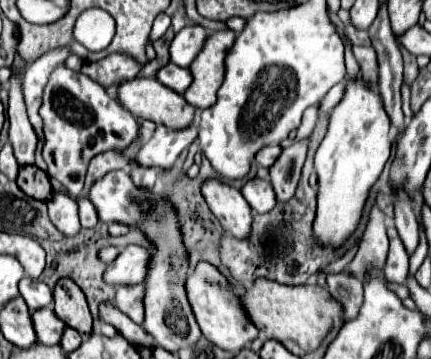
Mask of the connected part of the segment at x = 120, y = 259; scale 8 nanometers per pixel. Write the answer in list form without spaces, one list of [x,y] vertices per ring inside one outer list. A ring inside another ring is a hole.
[[[131,244],[117,256],[117,262],[109,264],[105,280],[109,284],[137,284],[147,278],[151,262],[151,252],[145,246]]]

